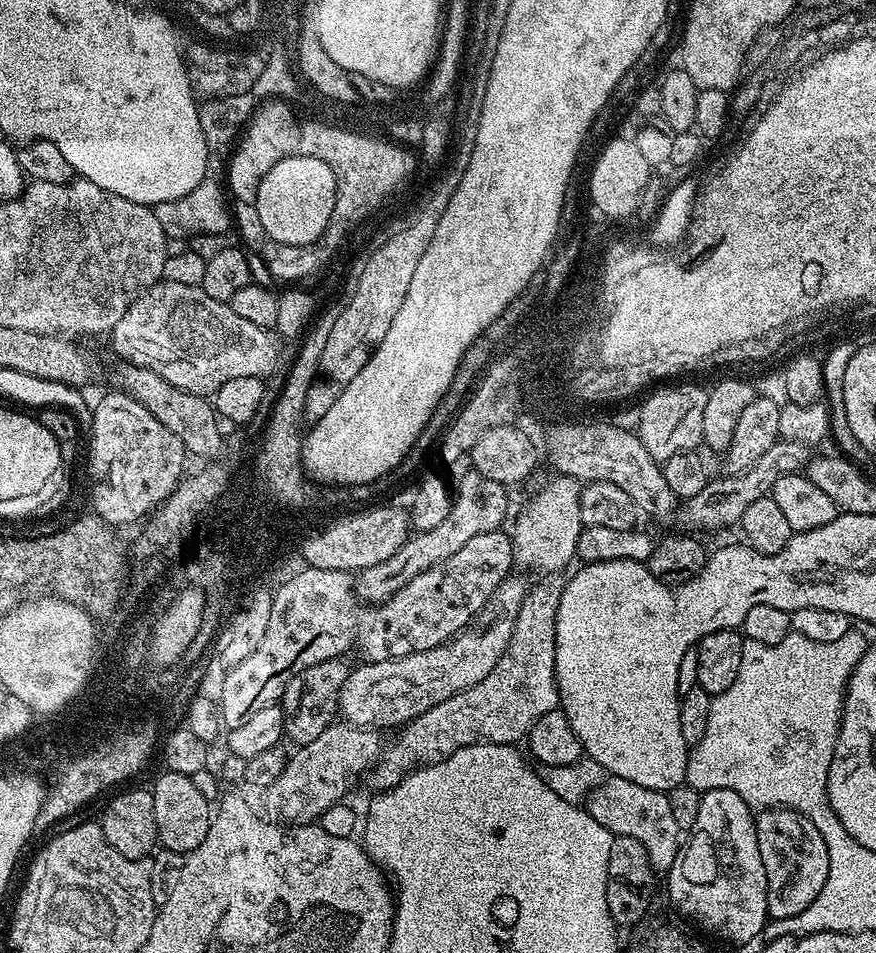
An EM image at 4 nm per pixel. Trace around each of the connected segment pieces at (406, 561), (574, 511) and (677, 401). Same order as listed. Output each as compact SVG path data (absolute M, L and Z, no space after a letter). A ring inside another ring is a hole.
M475 470L468 473L460 480L460 485L455 485L450 514L434 530L416 532L409 535L403 546L394 550L386 562L378 562L378 566L363 568L358 573L358 592L368 602L383 602L393 596L399 588L406 586L410 578L414 578L422 570L428 570L438 562L450 558L457 550L462 550L470 538L478 538L478 534L490 534L503 529L504 519L508 516L509 489L491 478L483 477Z
M556 474L552 478L521 508L510 532L515 565L539 574L559 573L573 562L584 527L579 502L582 484L574 477Z
M680 382L669 383L669 388L660 388L657 392L649 391L640 408L638 435L650 458L657 462L665 462L672 455L686 454L704 438L702 413L706 411L707 391L696 384L676 383Z

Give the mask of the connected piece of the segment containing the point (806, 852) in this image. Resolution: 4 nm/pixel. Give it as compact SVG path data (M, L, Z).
M769 806L756 816L758 850L762 850L762 866L766 866L766 902L773 921L786 922L800 916L814 898L826 886L830 870L830 858L822 834L806 818L793 808Z

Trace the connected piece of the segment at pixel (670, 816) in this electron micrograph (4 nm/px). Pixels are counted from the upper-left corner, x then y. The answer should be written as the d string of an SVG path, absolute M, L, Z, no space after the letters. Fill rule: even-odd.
M614 775L605 777L587 796L584 807L599 825L606 826L613 835L638 838L650 854L653 871L666 872L680 853L680 826L676 812L664 792L650 790L629 779Z

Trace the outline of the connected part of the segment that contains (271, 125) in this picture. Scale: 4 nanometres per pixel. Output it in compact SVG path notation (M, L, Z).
M272 100L270 104L263 103L251 117L244 135L239 139L229 160L231 177L227 189L236 202L255 203L258 186L262 178L278 164L292 156L292 149L297 144L296 128L292 128L292 120L297 113L289 103L282 100Z

